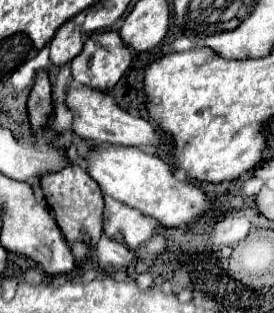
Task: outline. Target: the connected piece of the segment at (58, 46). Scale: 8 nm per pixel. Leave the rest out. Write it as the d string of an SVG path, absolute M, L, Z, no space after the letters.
M68 20L60 26L54 40L50 42L50 62L60 66L70 62L82 52L82 30L74 24L74 20Z

